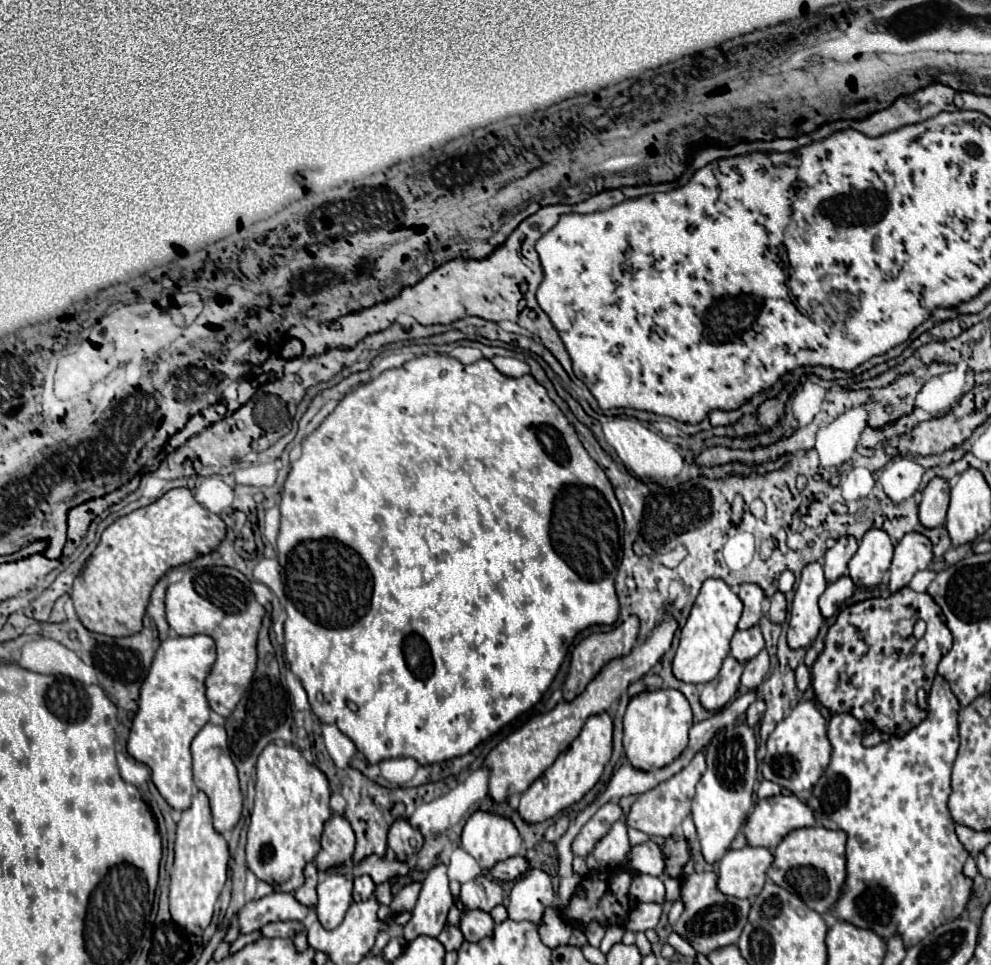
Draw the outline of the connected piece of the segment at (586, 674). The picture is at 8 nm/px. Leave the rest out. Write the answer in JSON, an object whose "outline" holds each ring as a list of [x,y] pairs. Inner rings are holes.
{"outline":[[[629,615],[621,625],[617,625],[615,629],[611,631],[599,631],[599,633],[591,633],[589,637],[581,639],[573,653],[571,653],[571,667],[569,667],[569,675],[565,679],[565,685],[563,685],[563,697],[565,701],[571,701],[575,699],[579,693],[583,693],[585,685],[599,673],[599,669],[609,663],[611,659],[615,657],[621,657],[631,652],[633,645],[637,641],[639,633],[639,619],[635,615]]]}

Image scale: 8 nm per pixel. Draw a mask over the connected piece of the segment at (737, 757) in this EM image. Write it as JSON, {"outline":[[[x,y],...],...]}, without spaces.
{"outline":[[[737,723],[729,729],[721,729],[719,733],[715,733],[705,749],[707,771],[697,783],[691,817],[697,827],[697,839],[701,843],[701,851],[707,863],[715,863],[727,853],[729,843],[741,831],[741,825],[753,807],[753,787],[757,779],[755,751],[755,729],[747,723]]]}

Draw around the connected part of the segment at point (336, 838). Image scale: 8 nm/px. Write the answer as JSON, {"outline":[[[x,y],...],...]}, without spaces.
{"outline":[[[333,813],[321,835],[321,851],[315,857],[319,871],[327,871],[333,865],[349,861],[353,857],[353,849],[355,833],[351,823],[343,815]]]}

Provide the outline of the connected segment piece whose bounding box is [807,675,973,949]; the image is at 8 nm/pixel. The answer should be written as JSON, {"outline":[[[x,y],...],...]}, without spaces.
{"outline":[[[939,675],[933,681],[931,695],[927,697],[921,689],[917,697],[919,707],[927,709],[927,719],[911,729],[903,739],[891,737],[875,747],[861,745],[861,735],[871,729],[869,723],[859,723],[851,715],[833,715],[827,729],[831,741],[831,763],[815,783],[807,801],[821,827],[847,833],[847,877],[841,895],[829,913],[859,929],[873,931],[881,939],[901,935],[905,949],[917,945],[939,925],[959,919],[973,895],[973,879],[963,873],[969,851],[957,839],[953,817],[947,809],[951,767],[959,749],[959,701],[949,689],[949,683]]]}

